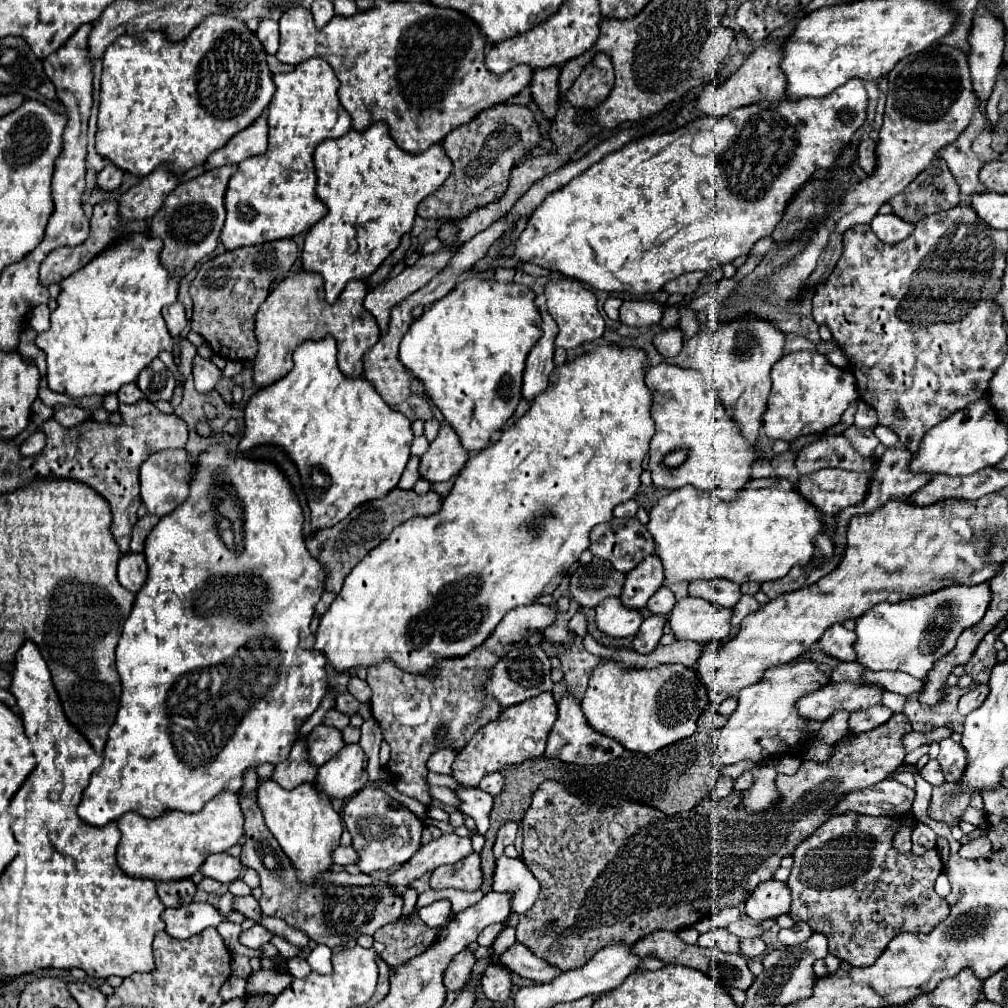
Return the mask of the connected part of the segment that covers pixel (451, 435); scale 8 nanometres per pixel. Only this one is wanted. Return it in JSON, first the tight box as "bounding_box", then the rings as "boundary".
{"bounding_box":[421,423,469,481],"boundary":[[[445,423],[439,429],[437,439],[429,445],[429,451],[421,457],[421,477],[433,481],[447,481],[457,475],[469,459],[469,451],[463,447],[457,431]]]}

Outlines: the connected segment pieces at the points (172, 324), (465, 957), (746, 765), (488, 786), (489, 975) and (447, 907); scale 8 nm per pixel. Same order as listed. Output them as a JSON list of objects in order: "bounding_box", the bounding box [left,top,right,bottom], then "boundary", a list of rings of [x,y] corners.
[{"bounding_box":[163,301,187,339],"boundary":[[[177,301],[175,305],[165,307],[165,309],[163,309],[163,317],[165,317],[165,323],[167,323],[167,329],[169,329],[171,337],[179,339],[179,337],[181,337],[181,331],[183,331],[185,325],[187,325],[187,317],[185,317],[183,305]]]},{"bounding_box":[443,949,475,993],"boundary":[[[463,949],[461,953],[457,953],[451,963],[447,965],[447,971],[443,973],[443,983],[447,991],[459,993],[471,979],[473,973],[473,965],[475,965],[475,955],[471,949]]]},{"bounding_box":[720,760,755,781],"boundary":[[[743,760],[734,765],[726,766],[720,773],[736,781],[743,772],[751,770],[755,765],[751,761]]]},{"bounding_box":[479,771,505,797],"boundary":[[[495,771],[495,773],[489,773],[489,775],[485,775],[485,777],[481,779],[479,789],[483,789],[485,793],[489,793],[489,795],[493,795],[493,797],[495,797],[497,793],[501,793],[503,783],[505,783],[503,775],[501,775],[499,771]]]},{"bounding_box":[483,965,511,1001],"boundary":[[[489,965],[483,975],[483,991],[491,1001],[507,1001],[511,993],[511,969],[505,965]]]},{"bounding_box":[419,899,451,927],"boundary":[[[441,899],[441,901],[435,901],[427,907],[421,907],[419,909],[419,917],[429,925],[429,927],[439,927],[445,923],[447,915],[451,911],[451,903],[447,899]]]}]

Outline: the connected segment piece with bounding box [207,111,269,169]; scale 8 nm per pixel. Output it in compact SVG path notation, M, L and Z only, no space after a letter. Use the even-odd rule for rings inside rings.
M267 111L263 117L259 117L247 131L239 131L235 139L227 141L227 147L221 147L215 151L215 155L209 155L207 159L207 169L221 167L221 165L231 165L231 163L241 163L243 159L251 155L261 155L267 151Z

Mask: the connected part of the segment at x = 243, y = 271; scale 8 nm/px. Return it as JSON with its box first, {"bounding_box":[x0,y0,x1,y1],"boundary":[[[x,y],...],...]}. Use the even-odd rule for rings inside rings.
{"bounding_box":[191,239,299,361],"boundary":[[[281,239],[281,241],[269,241],[261,245],[227,251],[205,261],[191,283],[191,299],[193,299],[191,329],[205,337],[205,341],[209,343],[215,355],[221,355],[225,359],[235,359],[235,361],[251,361],[257,355],[257,347],[259,347],[255,339],[255,311],[267,299],[271,287],[287,273],[287,267],[293,267],[297,257],[299,257],[299,249],[295,241]]]}

